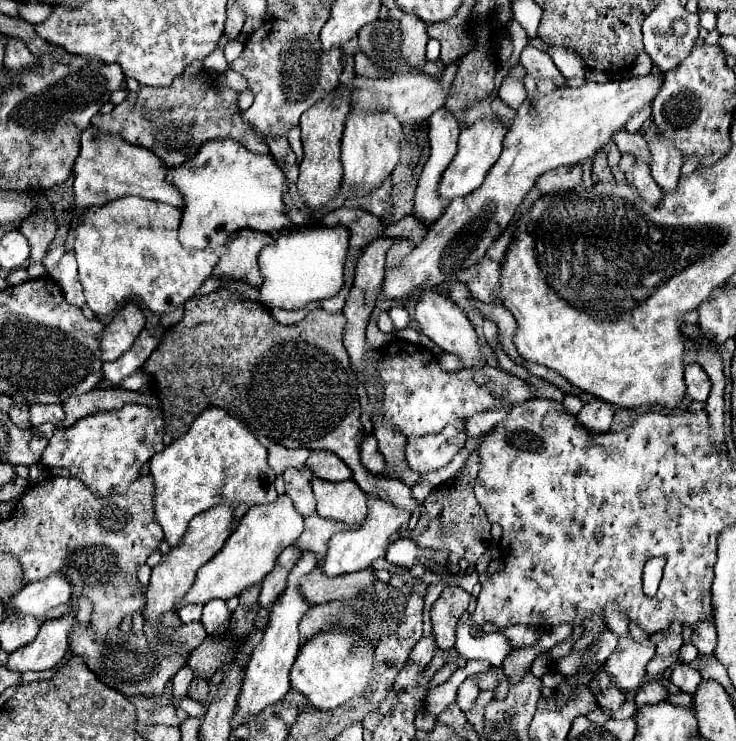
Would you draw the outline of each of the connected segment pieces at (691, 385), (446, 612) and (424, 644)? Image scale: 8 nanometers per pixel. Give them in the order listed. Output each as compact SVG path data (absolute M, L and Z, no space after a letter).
M688 365L684 369L684 381L686 381L686 397L698 403L706 403L712 383L704 369L700 365Z
M444 587L440 599L432 605L432 625L438 631L438 647L452 649L458 619L468 611L470 595L462 587Z
M428 635L428 637L422 637L420 643L416 643L416 647L410 653L410 659L418 665L428 665L436 651L438 651L436 639L434 639L434 635Z

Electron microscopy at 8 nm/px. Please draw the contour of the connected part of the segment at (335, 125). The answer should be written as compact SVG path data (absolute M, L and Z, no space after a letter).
M338 91L328 93L320 103L312 105L302 117L300 117L300 129L302 129L302 147L304 147L304 159L300 163L300 177L298 177L298 193L310 207L322 207L332 197L336 187L342 183L342 161L340 161L340 139L344 131L344 119L350 111L350 99L348 95L340 95Z

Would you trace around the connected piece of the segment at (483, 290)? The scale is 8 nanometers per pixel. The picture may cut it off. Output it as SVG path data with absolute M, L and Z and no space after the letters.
M482 257L476 267L478 273L468 281L468 291L484 303L500 303L500 299L494 297L494 293L498 293L498 277L500 277L498 263L492 261L490 257Z

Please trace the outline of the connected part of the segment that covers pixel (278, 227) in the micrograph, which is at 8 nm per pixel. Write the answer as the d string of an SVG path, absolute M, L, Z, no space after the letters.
M218 139L218 141L206 141L196 157L176 169L168 169L168 179L180 189L184 197L186 209L182 211L182 223L180 223L180 243L188 249L212 249L226 243L226 239L242 231L244 227L254 231L282 231L288 227L294 227L294 223L286 215L286 203L284 203L284 173L274 163L272 155L258 155L248 151L244 145L240 145L234 139Z

